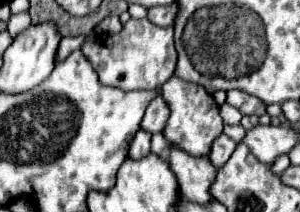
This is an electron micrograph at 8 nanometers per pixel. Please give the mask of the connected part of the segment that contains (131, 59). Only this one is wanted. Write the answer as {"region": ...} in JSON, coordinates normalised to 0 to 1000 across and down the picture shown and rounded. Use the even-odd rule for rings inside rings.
{"region":[[[433,85],[393,160],[340,170],[313,198],[293,198],[273,217],[273,245],[307,292],[333,387],[353,406],[380,406],[400,425],[533,425],[540,396],[573,368],[587,321],[587,236],[573,160],[573,123],[540,132],[513,123],[487,85]]]}

